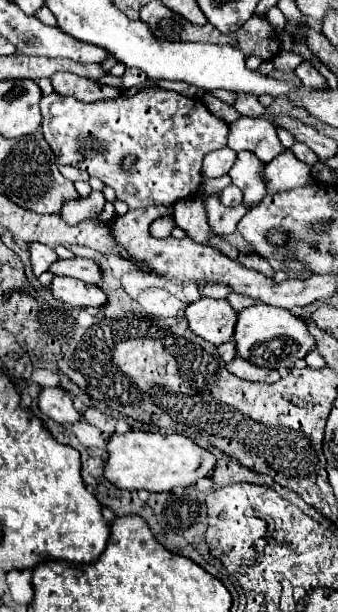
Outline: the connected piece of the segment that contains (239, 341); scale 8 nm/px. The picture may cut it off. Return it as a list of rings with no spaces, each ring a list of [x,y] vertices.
[[[267,303],[251,305],[237,313],[237,325],[235,325],[235,349],[237,355],[257,367],[265,369],[289,369],[297,361],[301,361],[307,351],[313,347],[315,339],[309,335],[305,323],[295,317],[291,311],[281,307],[271,307]]]

